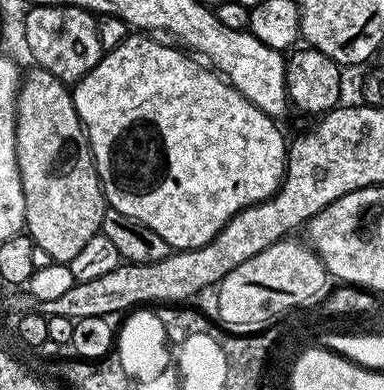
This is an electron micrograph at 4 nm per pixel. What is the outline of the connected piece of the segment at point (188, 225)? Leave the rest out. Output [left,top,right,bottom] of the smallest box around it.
[71,33,289,251]

